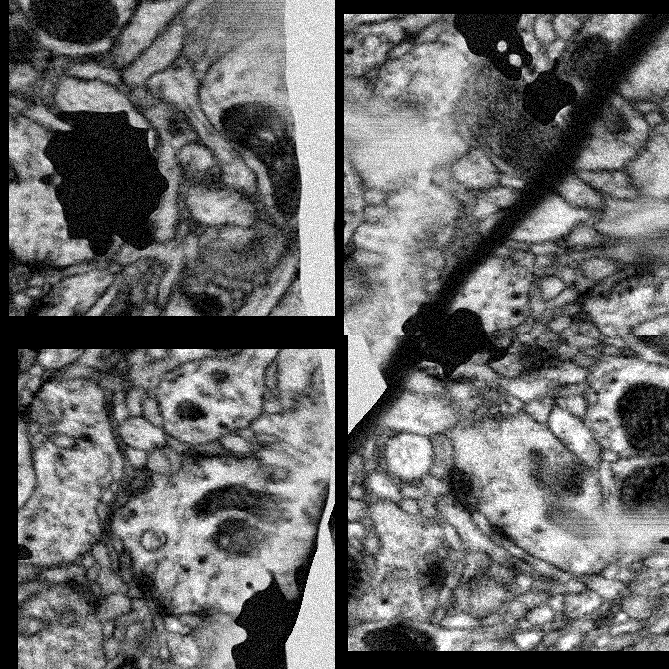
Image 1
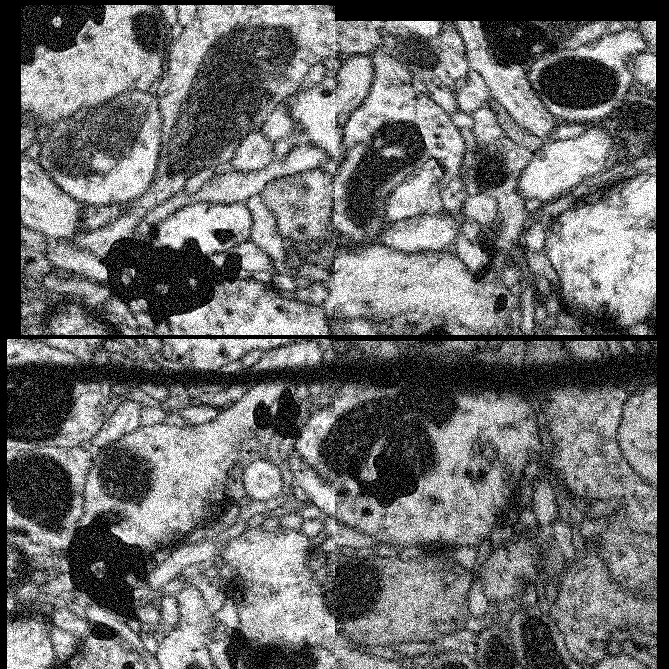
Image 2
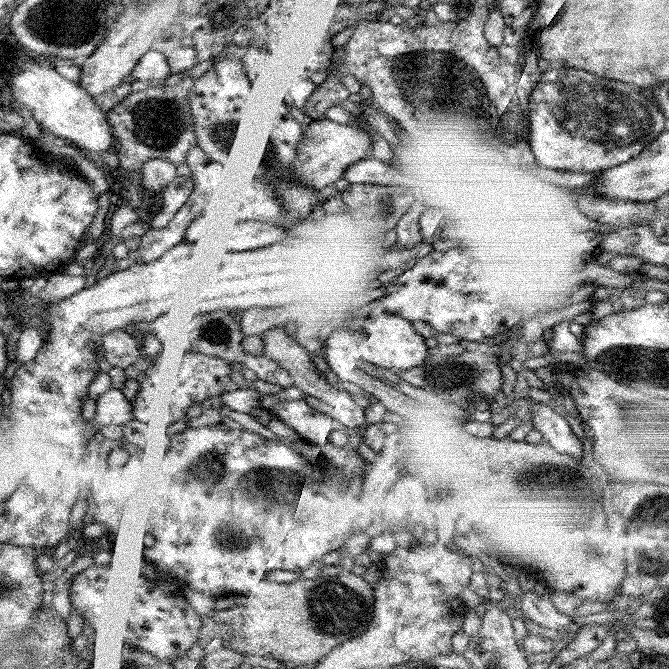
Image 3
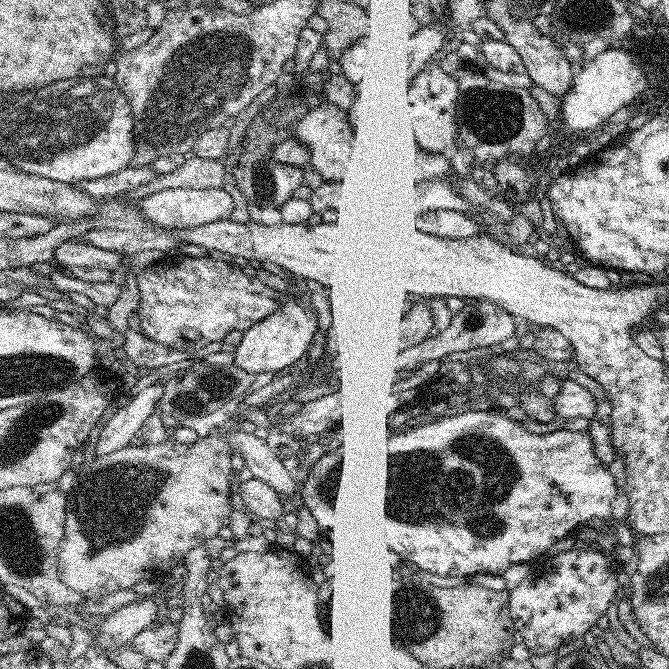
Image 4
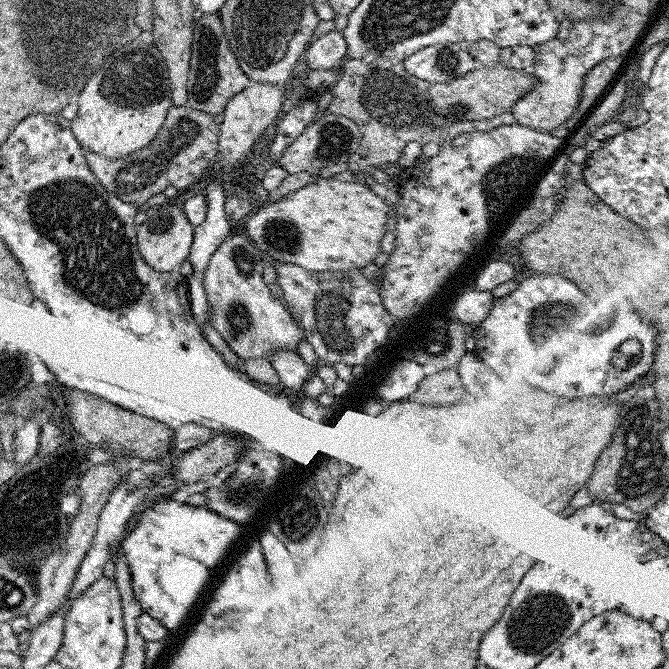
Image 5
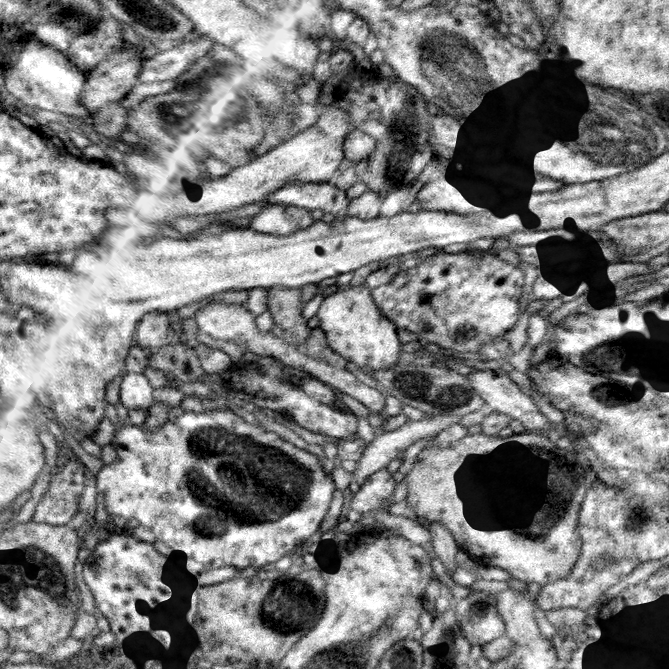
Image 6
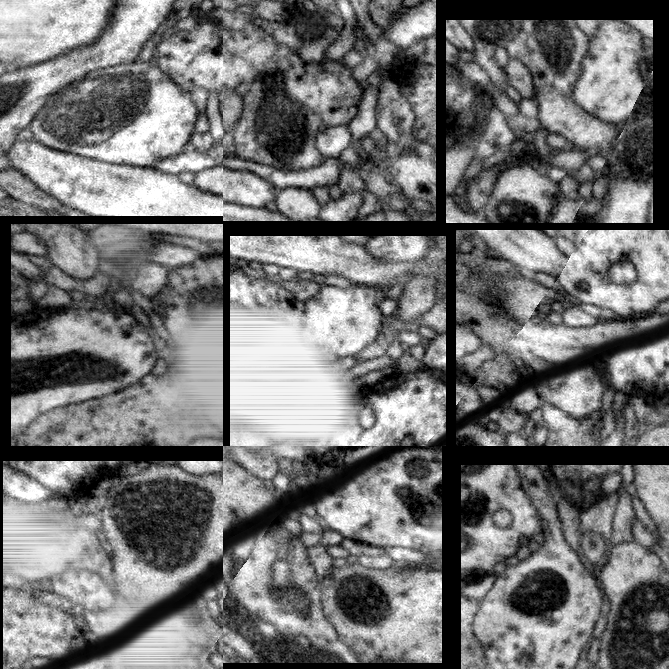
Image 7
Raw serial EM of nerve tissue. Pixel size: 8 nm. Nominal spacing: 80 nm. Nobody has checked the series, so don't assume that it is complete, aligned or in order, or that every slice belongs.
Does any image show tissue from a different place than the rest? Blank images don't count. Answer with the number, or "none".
5

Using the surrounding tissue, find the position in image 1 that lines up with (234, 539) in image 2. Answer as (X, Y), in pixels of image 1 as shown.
(440, 521)

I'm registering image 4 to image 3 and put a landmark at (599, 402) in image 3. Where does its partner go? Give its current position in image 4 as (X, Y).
(73, 409)

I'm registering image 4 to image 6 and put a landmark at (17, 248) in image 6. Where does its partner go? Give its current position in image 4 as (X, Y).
(653, 266)

